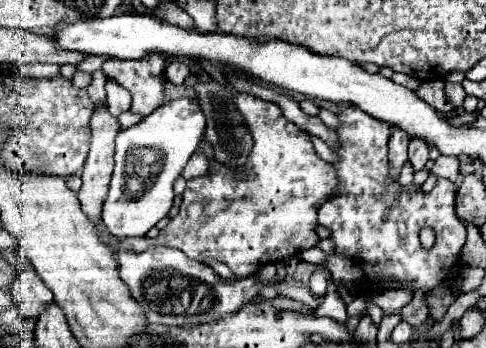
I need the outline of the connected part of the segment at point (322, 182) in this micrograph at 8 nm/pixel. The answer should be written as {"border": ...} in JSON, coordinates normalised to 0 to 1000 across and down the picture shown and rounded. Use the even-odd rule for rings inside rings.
{"border":[[[490,270],[481,293],[486,293],[494,328],[506,339],[510,368],[523,397],[523,425],[510,448],[506,477],[477,489],[477,483],[449,471],[436,454],[440,448],[436,420],[428,408],[416,408],[416,431],[432,460],[436,494],[428,506],[387,517],[370,609],[346,638],[342,655],[329,661],[325,684],[296,678],[296,684],[235,690],[230,695],[235,724],[247,713],[292,724],[292,718],[309,713],[313,701],[342,701],[342,707],[379,718],[379,730],[387,741],[407,747],[407,753],[416,753],[424,741],[444,741],[449,753],[461,753],[465,764],[473,764],[473,776],[486,793],[506,799],[551,753],[572,753],[572,747],[588,747],[597,736],[613,736],[621,718],[646,713],[654,701],[658,684],[650,672],[650,649],[654,649],[650,615],[654,615],[658,586],[667,586],[667,575],[675,575],[675,563],[683,563],[683,552],[691,552],[691,489],[683,483],[683,471],[671,471],[650,443],[650,431],[638,408],[638,391],[630,379],[621,379],[609,356],[593,351],[564,293],[543,293],[514,270]],[[481,494],[506,494],[510,517],[486,517]]]}

